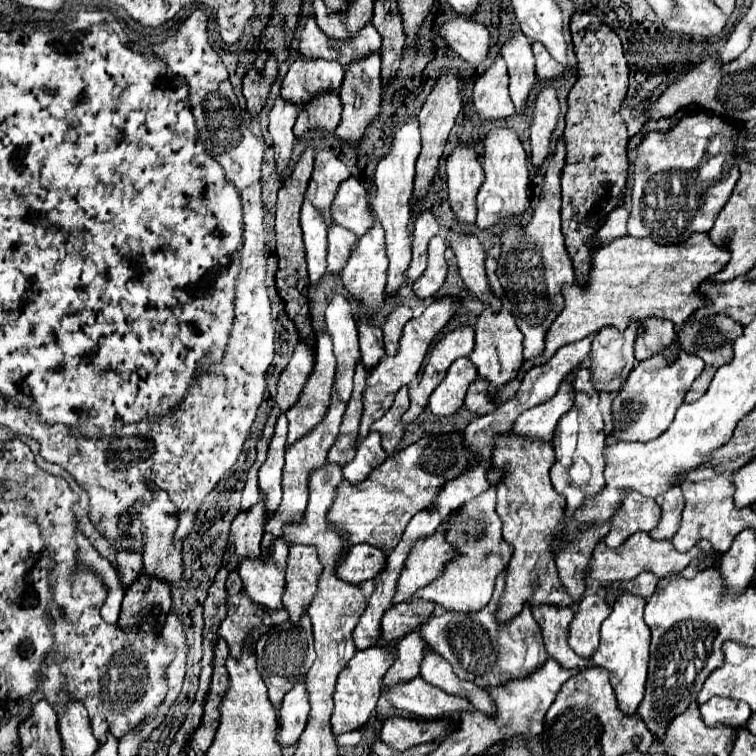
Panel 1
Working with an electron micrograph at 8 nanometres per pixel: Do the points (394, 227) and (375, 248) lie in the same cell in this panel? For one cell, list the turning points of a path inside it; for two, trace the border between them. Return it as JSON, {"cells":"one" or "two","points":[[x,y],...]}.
{"cells":"two","points":[[375,216],[378,218],[378,221],[380,222],[382,229],[385,231],[385,252],[388,260],[385,286],[386,299]]}

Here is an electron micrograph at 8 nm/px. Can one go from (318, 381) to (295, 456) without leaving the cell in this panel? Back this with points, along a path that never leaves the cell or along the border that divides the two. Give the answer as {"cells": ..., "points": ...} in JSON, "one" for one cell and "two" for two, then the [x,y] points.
{"cells":"two","points":[[286,447],[292,446],[295,442],[300,441],[301,438],[308,437],[324,421],[334,391]]}

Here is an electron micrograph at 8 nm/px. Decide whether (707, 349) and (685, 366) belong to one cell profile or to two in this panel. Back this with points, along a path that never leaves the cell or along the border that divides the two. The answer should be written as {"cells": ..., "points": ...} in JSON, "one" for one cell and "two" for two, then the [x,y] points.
{"cells":"two","points":[[679,346],[687,354],[698,356],[704,362],[704,370],[691,384],[689,391],[685,394],[684,402]]}

